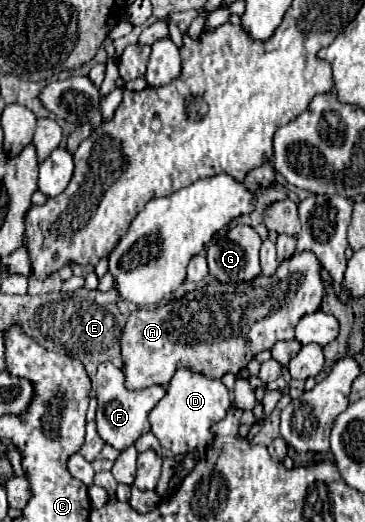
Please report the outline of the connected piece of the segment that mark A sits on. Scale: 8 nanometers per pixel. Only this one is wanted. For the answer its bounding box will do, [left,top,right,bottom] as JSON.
[122,252,324,390]

